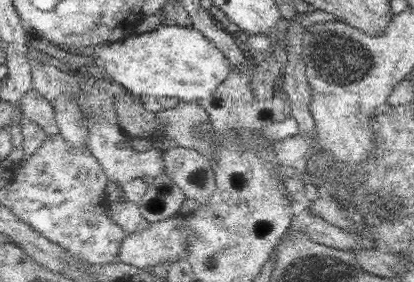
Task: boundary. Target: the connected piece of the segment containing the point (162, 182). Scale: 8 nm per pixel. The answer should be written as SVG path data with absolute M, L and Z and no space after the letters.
M163 173L147 185L147 191L138 201L138 206L147 221L156 222L178 215L185 198L183 190Z

